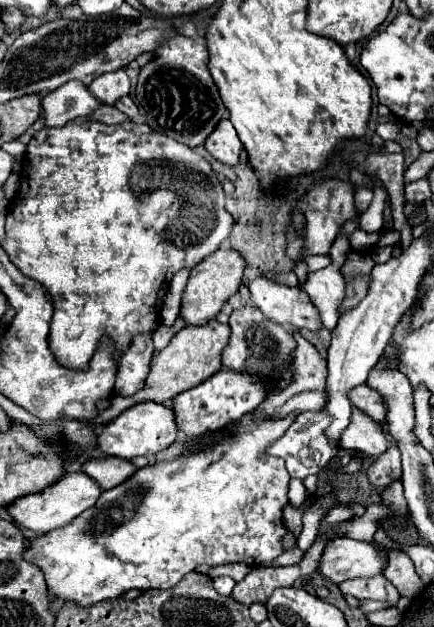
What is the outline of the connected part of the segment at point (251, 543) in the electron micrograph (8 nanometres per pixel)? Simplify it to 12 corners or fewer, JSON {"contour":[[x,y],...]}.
{"contour":[[258,422],[138,470],[24,558],[48,598],[274,566],[290,476]]}

